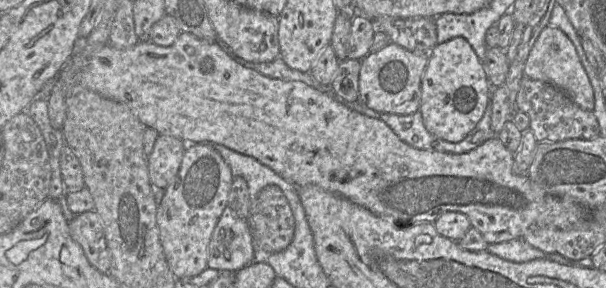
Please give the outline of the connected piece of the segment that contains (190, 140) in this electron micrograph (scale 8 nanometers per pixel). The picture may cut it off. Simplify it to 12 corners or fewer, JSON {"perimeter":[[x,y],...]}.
{"perimeter":[[218,40],[107,43],[78,84],[396,225],[573,229],[497,136],[414,148]]}

